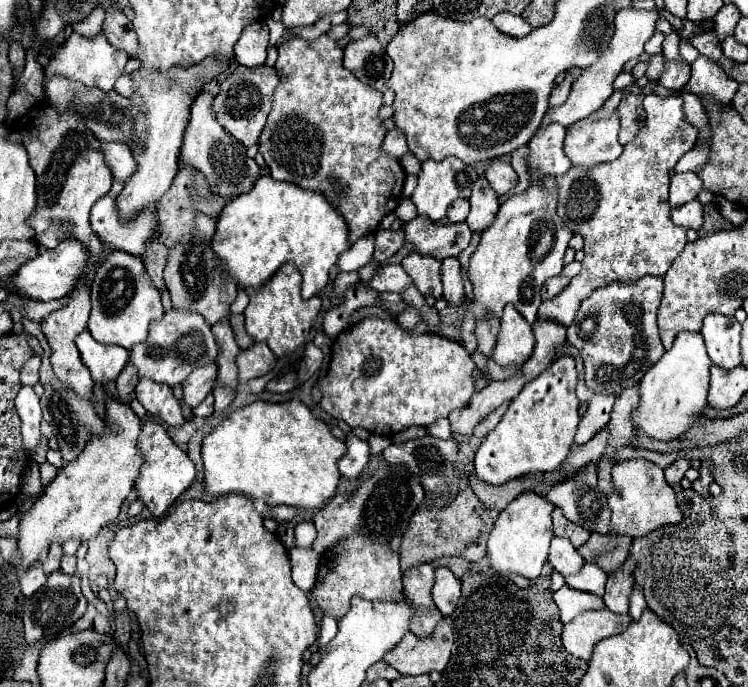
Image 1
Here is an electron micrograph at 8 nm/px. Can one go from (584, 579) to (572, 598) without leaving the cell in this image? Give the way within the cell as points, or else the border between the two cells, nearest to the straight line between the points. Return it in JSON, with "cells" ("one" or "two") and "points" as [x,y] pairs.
{"cells":"two","points":[[566,584],[574,589],[587,591],[603,598]]}

